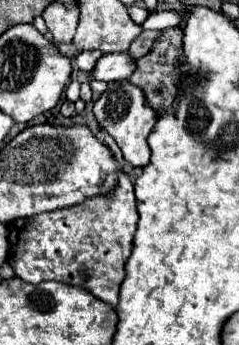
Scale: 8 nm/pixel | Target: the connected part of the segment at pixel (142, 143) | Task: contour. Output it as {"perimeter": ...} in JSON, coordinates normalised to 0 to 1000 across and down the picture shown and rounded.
{"perimeter":[[[498,232],[498,238],[464,238],[448,243],[448,261],[423,272],[423,284],[397,296],[389,307],[389,330],[406,336],[414,359],[473,394],[473,406],[498,417],[515,458],[556,475],[556,481],[615,481],[623,475],[623,417],[615,417],[615,394],[632,383],[632,371],[649,365],[649,319],[632,313],[632,301],[615,296],[598,261],[582,261],[565,243],[548,243],[540,232]]]}

